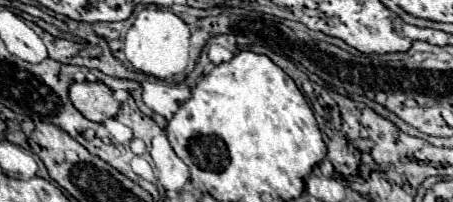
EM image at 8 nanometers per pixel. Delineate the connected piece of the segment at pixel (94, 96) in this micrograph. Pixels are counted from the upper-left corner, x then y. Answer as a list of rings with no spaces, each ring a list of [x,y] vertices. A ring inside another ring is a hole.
[[[73,83],[69,89],[71,103],[83,113],[87,119],[95,123],[103,123],[117,115],[119,101],[113,97],[113,91],[103,83]]]

